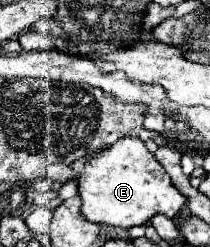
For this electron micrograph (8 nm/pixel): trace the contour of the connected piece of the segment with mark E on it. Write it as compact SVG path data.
M119 138L107 150L73 162L71 168L79 180L79 196L83 200L81 214L89 222L133 228L147 224L155 214L175 218L187 204L187 198L171 184L169 174L139 138Z

